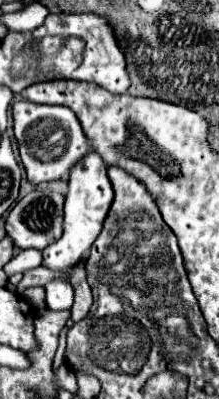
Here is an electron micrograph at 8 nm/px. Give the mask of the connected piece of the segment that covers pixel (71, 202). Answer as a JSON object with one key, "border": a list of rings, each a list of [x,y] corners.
{"border":[[[89,151],[83,159],[79,159],[69,173],[69,191],[65,197],[65,221],[63,221],[63,237],[55,241],[53,245],[43,249],[43,265],[55,271],[67,273],[75,263],[79,263],[83,257],[87,257],[89,247],[97,239],[103,219],[111,207],[113,201],[113,189],[111,181],[107,177],[107,165],[103,163],[101,155],[95,151]]]}

